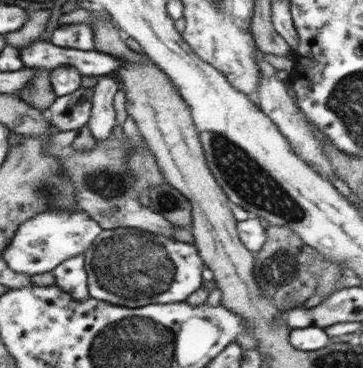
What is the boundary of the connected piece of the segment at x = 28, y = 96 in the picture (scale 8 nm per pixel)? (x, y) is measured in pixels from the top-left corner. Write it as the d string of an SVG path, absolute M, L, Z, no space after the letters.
M39 67L34 68L34 71L36 72L30 78L30 82L24 88L20 88L19 96L26 103L47 114L52 102L57 98L50 81L51 70L45 67Z

